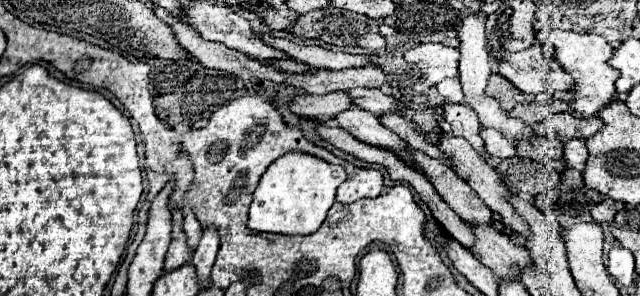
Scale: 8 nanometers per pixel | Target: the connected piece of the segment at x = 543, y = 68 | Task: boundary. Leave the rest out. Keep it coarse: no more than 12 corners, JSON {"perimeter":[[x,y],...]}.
{"perimeter":[[541,42],[503,54],[497,72],[525,94],[569,92],[573,76]]}

